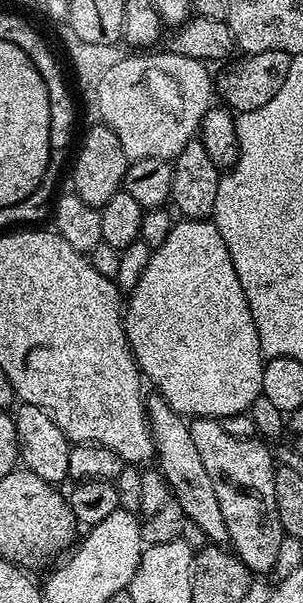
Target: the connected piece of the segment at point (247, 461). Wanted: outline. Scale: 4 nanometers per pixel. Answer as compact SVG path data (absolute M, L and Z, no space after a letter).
M192 418L188 424L193 445L208 470L225 517L225 529L231 538L229 547L256 576L274 572L277 549L285 538L281 517L277 513L275 464L266 442L258 438L245 439L225 433L222 422L209 418Z

